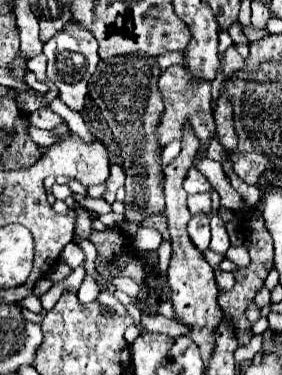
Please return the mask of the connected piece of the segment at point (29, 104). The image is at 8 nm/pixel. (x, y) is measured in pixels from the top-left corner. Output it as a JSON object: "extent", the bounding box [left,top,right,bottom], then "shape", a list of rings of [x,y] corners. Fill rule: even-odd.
{"extent":[16,83,59,113],"shape":[[[53,83],[45,96],[35,96],[28,92],[22,92],[17,96],[16,101],[20,110],[32,113],[42,107],[47,107],[58,96],[59,90]]]}

